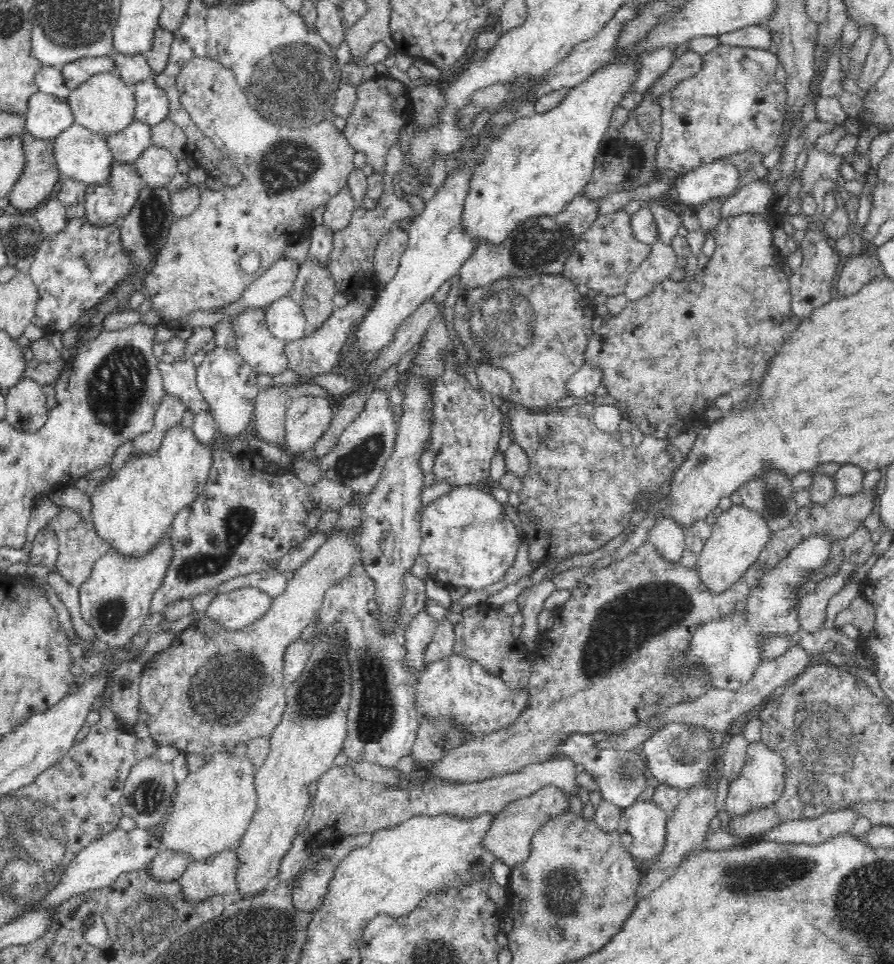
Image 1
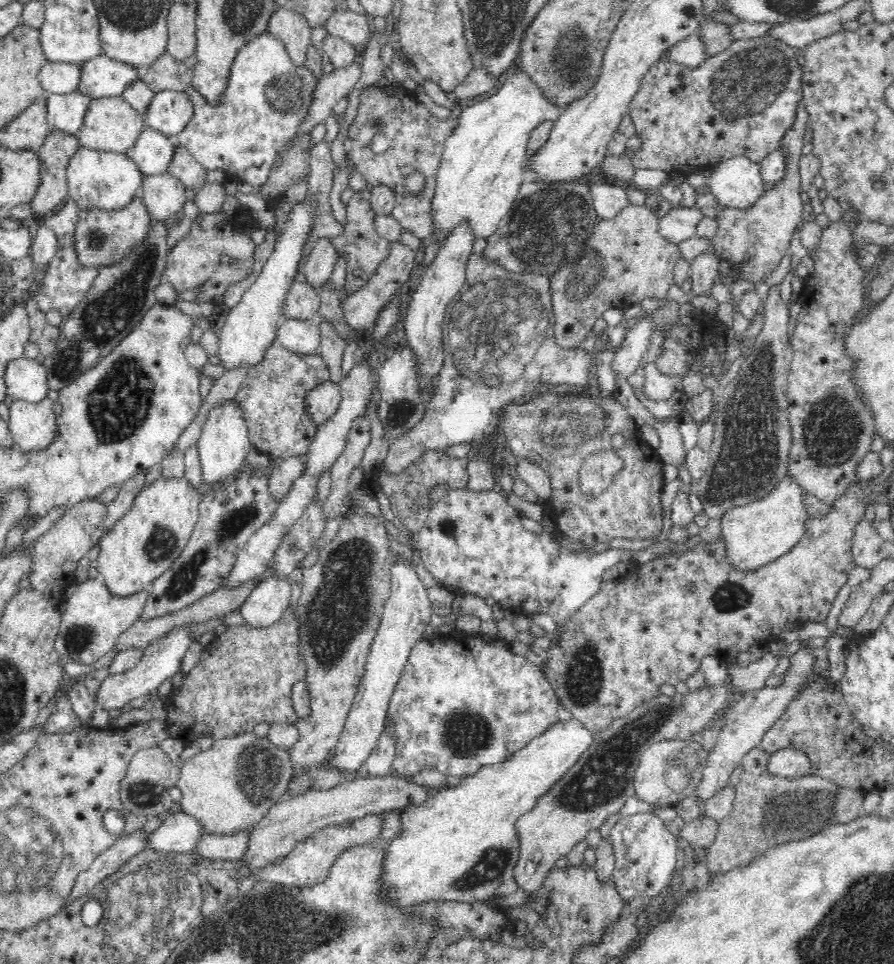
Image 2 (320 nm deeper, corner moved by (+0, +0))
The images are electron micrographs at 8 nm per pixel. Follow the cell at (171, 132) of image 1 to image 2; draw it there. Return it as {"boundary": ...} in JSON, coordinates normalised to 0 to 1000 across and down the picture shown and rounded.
{"boundary":[[[196,147],[195,161],[188,169],[188,177],[192,183],[201,186],[213,197],[221,197],[230,189],[230,176],[217,161]]]}

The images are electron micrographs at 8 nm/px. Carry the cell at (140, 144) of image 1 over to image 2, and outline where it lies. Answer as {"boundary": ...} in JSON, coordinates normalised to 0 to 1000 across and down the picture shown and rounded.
{"boundary":[[[162,133],[140,161],[161,182],[171,182],[187,176],[188,169],[195,161],[195,152],[196,144]]]}

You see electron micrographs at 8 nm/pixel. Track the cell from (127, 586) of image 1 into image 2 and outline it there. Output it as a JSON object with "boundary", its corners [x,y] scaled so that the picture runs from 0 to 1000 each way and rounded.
{"boundary":[[[114,596],[98,600],[82,611],[82,616],[72,621],[74,633],[67,643],[63,674],[72,687],[78,682],[89,689],[105,689],[116,678],[121,678],[121,675],[129,671],[133,661],[158,642],[168,611],[157,612],[152,616],[130,617],[122,612]]]}

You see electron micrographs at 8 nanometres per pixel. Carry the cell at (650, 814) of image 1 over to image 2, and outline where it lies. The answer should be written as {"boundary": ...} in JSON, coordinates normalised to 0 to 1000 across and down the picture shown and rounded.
{"boundary":[[[727,842],[695,845],[682,863],[689,891],[685,911],[698,933],[699,945],[718,948],[729,932],[747,919],[756,902],[756,884],[761,882],[757,866],[740,849]]]}

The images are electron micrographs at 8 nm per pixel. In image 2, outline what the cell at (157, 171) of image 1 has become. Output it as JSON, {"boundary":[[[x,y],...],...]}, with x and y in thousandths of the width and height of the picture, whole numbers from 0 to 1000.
{"boundary":[[[181,177],[171,182],[160,182],[157,193],[153,195],[153,201],[159,204],[161,213],[167,223],[176,228],[190,228],[195,222],[204,222],[208,209],[209,192],[201,186],[192,183],[190,177]]]}

